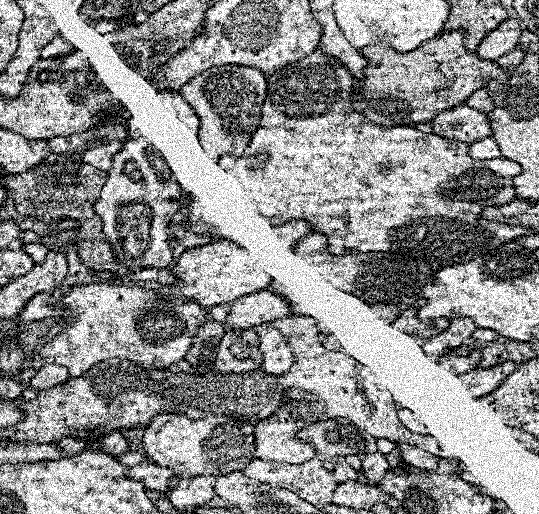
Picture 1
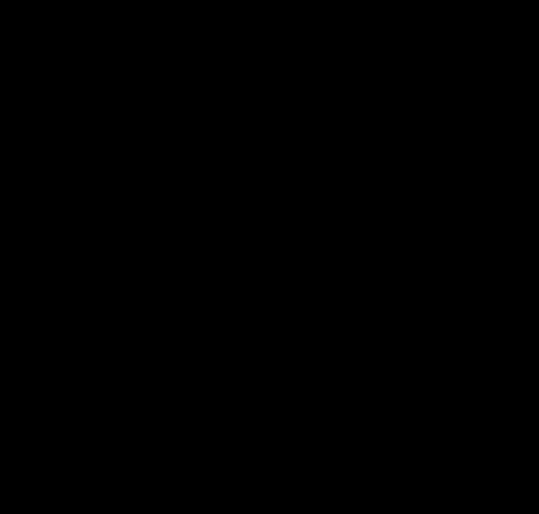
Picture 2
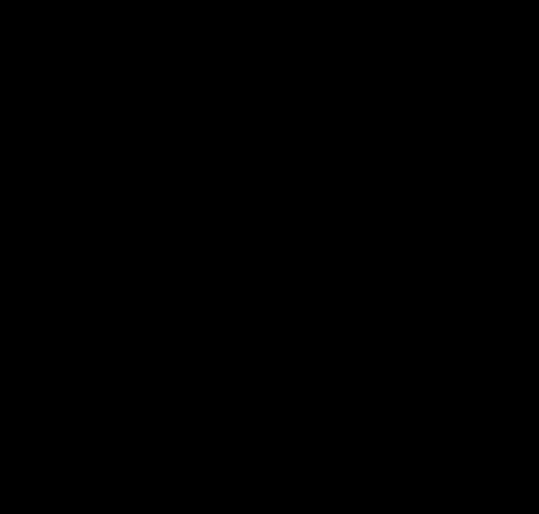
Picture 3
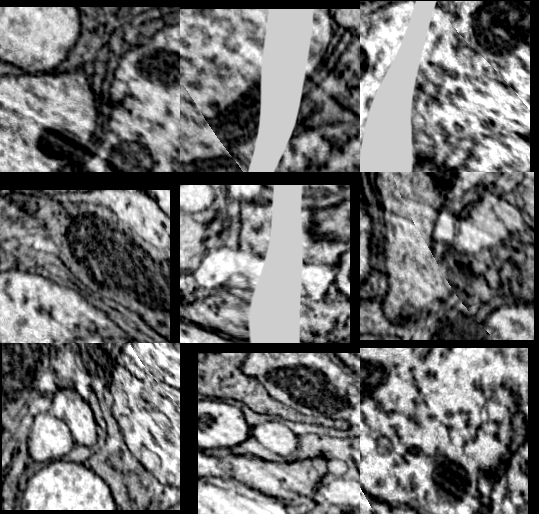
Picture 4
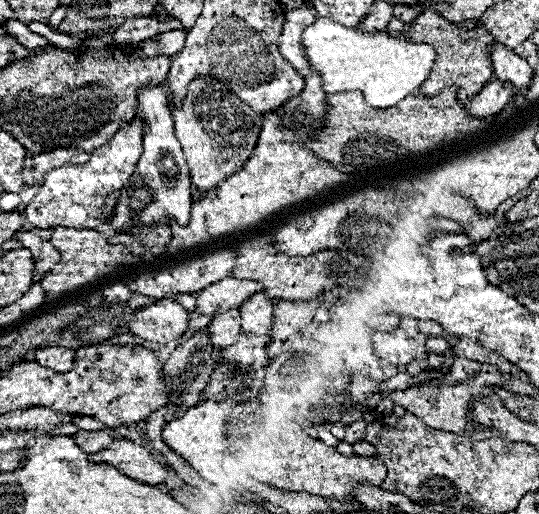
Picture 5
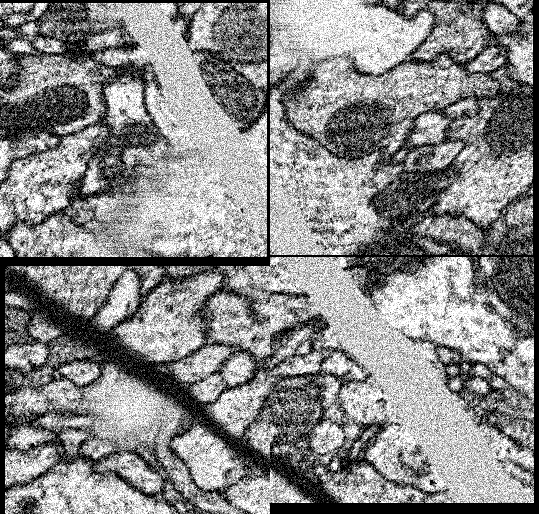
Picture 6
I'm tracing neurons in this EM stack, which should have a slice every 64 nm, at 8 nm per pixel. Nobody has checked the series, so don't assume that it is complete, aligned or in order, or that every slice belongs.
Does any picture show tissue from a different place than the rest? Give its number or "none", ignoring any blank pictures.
4

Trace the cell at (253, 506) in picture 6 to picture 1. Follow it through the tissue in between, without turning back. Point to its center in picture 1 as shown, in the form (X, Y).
(313, 483)

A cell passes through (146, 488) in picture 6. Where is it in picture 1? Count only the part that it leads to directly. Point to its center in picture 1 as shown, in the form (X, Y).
(157, 479)

